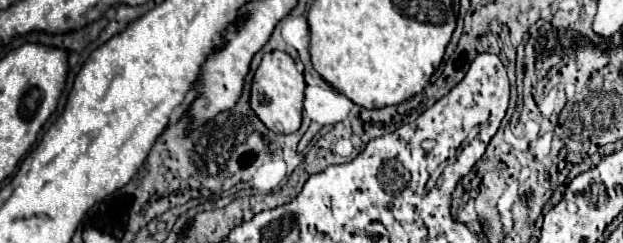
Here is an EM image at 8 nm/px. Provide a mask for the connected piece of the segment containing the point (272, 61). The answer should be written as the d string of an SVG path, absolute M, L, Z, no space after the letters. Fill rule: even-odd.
M283 51L265 53L251 85L251 105L257 117L275 133L295 133L301 127L301 111L303 111L303 91L305 79L297 71L291 55Z

